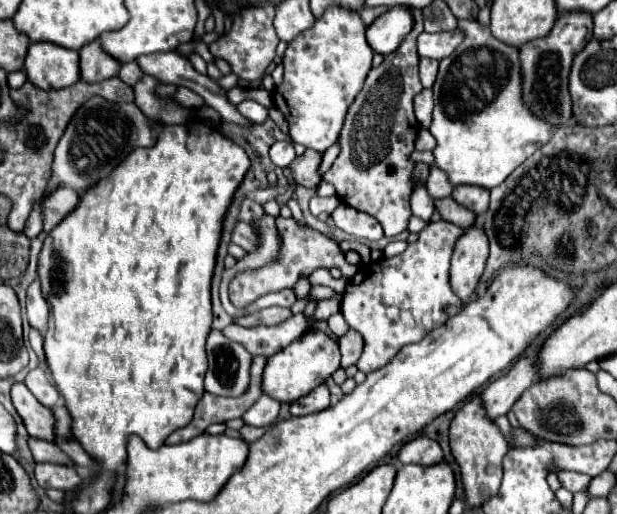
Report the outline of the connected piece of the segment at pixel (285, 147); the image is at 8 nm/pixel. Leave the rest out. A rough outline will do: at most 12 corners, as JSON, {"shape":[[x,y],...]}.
{"shape":[[277,141],[269,157],[277,167],[287,167],[297,157],[291,141]]}

